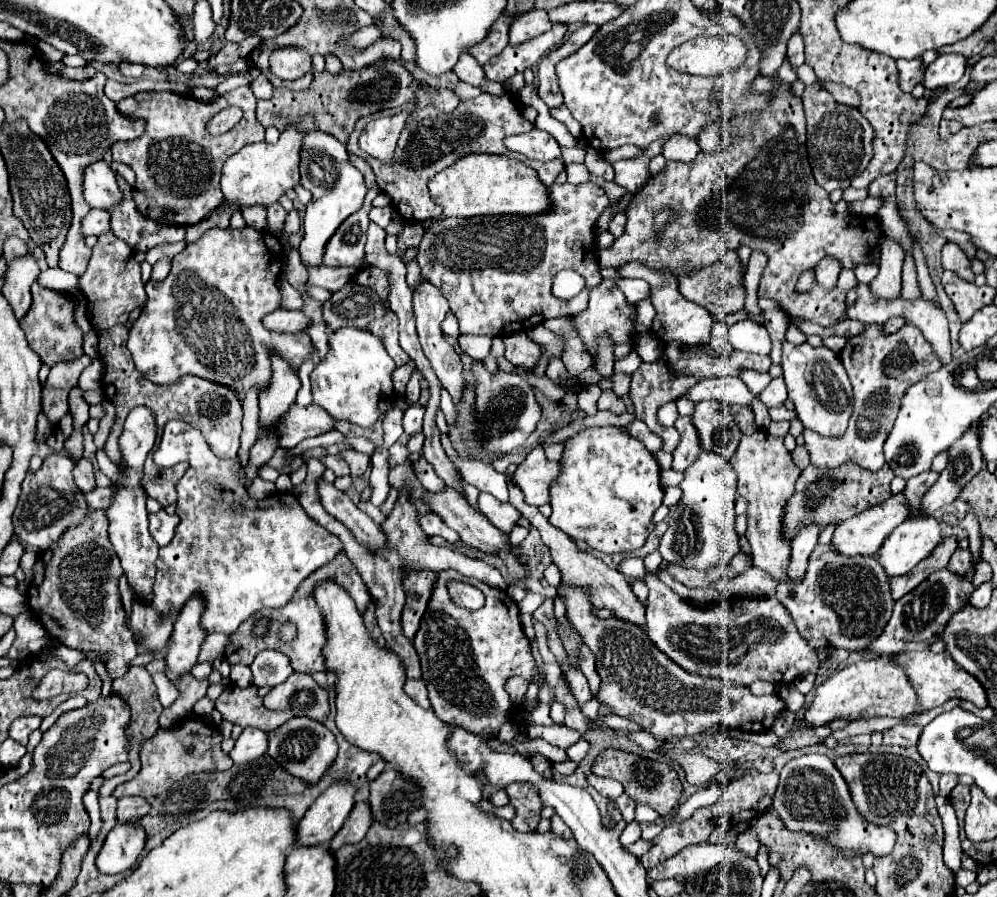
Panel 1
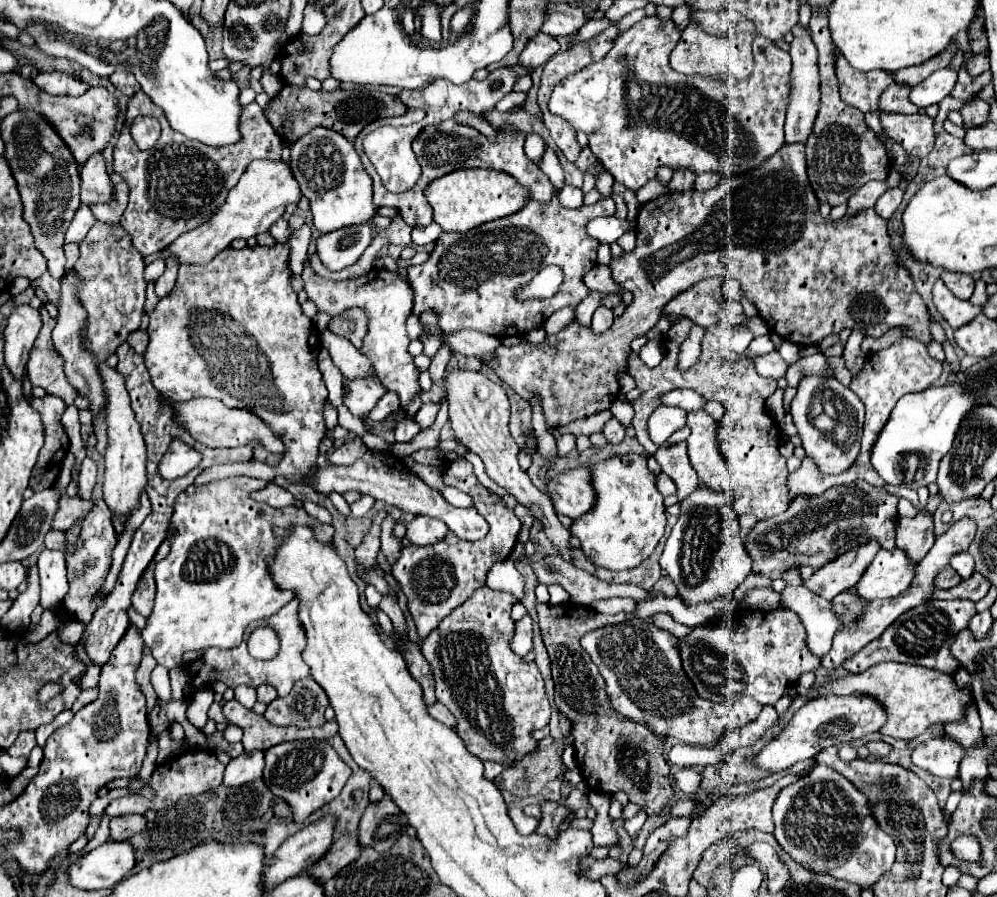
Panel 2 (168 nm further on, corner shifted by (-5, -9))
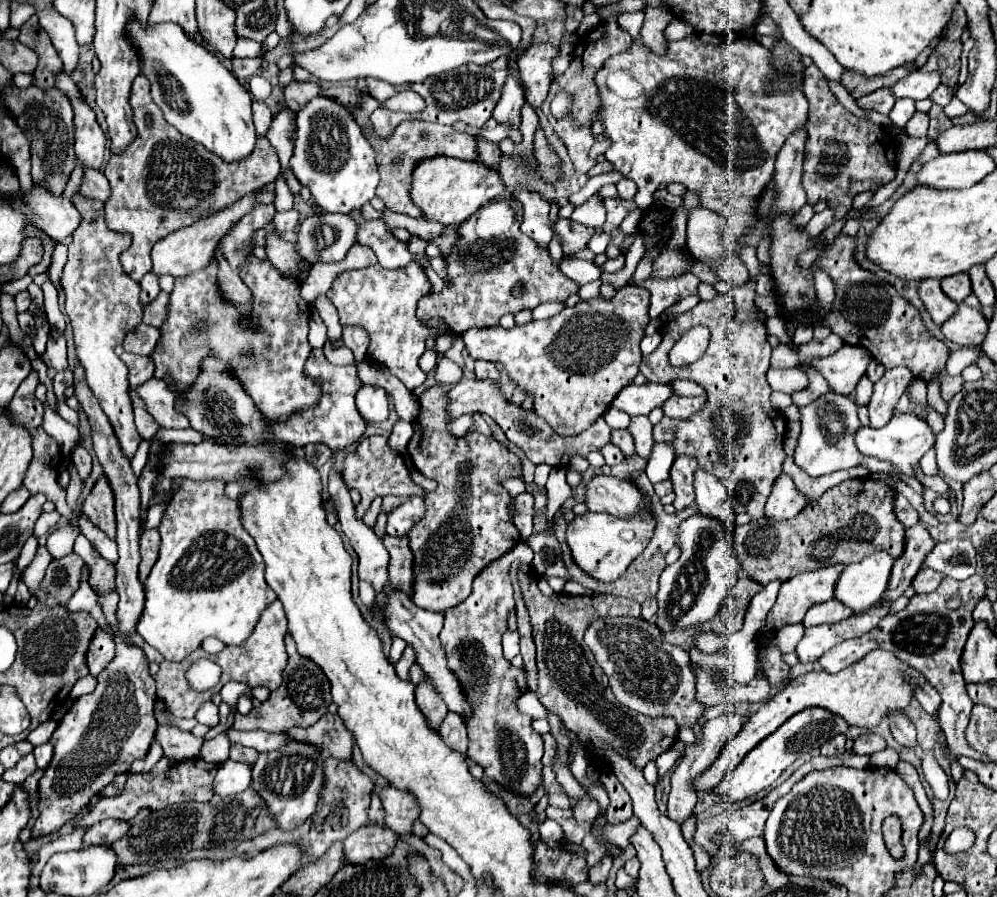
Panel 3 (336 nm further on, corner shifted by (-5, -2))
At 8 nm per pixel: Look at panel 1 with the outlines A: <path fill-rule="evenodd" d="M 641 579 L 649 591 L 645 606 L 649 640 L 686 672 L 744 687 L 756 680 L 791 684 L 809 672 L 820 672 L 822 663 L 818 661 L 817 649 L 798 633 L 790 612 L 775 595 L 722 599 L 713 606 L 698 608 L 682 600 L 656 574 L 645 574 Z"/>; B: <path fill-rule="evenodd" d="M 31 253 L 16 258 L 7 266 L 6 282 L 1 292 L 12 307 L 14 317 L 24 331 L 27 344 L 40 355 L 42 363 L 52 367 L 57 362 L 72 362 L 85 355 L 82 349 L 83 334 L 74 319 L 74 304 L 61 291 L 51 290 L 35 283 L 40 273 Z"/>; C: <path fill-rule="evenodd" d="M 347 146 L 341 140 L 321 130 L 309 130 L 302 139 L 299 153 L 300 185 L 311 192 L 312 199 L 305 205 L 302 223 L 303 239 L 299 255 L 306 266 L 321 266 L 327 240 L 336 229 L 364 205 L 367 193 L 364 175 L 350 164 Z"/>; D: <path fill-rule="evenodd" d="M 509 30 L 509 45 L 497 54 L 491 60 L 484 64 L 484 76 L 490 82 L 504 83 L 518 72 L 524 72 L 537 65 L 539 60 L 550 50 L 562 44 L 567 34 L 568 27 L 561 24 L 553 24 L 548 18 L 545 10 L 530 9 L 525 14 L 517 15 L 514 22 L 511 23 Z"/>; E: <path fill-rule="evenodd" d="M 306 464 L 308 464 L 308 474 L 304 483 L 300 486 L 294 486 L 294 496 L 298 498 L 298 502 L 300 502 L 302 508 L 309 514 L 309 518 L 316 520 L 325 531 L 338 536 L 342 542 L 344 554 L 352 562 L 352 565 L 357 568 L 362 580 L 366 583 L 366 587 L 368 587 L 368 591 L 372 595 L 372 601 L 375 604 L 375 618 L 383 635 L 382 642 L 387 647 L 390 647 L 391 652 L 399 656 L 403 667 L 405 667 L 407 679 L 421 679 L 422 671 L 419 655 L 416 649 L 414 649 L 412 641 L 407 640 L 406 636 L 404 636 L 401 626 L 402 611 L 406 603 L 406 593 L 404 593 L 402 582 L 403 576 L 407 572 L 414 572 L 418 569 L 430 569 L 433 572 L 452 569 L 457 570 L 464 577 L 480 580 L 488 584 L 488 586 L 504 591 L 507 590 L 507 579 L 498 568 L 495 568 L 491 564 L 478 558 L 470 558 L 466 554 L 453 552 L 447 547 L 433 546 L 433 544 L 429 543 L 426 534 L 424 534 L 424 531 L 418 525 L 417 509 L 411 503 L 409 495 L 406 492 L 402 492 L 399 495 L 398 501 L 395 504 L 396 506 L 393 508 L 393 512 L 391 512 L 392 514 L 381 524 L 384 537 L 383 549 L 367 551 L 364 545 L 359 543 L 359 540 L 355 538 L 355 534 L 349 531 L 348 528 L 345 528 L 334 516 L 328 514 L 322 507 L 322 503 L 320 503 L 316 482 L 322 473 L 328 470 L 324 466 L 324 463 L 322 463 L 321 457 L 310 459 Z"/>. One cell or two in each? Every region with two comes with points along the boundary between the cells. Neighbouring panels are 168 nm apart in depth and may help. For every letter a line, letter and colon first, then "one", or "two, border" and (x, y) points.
A: one
B: two, border (34, 282), (30, 286), (30, 307), (20, 323)
C: one
D: two, border (553, 24), (547, 31), (528, 39), (524, 43), (508, 45)
E: one

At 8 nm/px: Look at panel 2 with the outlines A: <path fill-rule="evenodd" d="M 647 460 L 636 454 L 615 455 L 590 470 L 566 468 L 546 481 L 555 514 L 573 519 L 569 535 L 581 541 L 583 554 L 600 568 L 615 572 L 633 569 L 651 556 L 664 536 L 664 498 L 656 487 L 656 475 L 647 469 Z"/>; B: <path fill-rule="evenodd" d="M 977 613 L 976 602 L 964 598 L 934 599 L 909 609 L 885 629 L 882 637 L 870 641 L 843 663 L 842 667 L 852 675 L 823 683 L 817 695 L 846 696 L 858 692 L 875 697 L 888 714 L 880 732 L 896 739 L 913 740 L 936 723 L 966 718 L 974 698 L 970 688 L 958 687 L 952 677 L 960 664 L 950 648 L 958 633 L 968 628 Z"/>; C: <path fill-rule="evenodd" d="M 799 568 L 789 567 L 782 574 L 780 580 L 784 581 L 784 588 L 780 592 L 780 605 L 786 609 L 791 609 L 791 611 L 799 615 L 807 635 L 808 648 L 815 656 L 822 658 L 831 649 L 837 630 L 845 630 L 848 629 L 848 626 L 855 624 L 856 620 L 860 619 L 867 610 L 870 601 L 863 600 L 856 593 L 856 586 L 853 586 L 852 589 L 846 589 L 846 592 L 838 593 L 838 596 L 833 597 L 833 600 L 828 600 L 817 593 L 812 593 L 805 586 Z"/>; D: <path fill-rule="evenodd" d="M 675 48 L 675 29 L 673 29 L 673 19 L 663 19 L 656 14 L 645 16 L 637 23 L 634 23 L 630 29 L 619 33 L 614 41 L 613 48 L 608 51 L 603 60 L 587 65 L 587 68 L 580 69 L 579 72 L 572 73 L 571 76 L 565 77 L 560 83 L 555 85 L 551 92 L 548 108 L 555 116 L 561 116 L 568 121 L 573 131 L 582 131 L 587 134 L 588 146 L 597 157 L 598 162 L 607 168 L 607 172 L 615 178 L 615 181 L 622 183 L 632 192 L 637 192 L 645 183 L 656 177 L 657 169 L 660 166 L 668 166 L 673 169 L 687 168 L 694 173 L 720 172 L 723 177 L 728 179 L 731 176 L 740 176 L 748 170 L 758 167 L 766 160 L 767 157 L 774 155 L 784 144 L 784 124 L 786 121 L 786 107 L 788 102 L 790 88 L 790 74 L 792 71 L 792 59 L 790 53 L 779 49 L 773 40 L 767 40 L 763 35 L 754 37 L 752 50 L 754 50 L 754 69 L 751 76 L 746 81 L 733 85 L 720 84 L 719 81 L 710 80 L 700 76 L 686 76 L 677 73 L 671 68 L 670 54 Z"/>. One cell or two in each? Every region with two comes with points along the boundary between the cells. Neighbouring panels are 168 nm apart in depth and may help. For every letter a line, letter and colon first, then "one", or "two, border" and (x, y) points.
A: two, border (590, 470), (590, 486), (594, 492), (593, 503), (588, 510), (573, 519)
B: two, border (852, 674), (863, 672), (881, 661), (921, 664), (951, 674)
C: two, border (830, 600), (830, 606), (837, 617), (837, 629)
D: one

